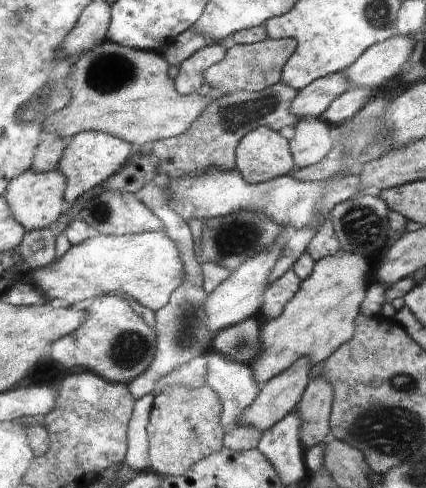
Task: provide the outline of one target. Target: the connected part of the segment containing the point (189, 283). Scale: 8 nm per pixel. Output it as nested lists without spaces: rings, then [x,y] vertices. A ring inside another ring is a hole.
[[[159,181],[144,185],[137,192],[137,196],[162,220],[165,233],[169,234],[175,242],[178,242],[178,249],[182,251],[180,256],[184,265],[185,279],[177,289],[171,292],[167,305],[154,311],[154,328],[155,333],[158,333],[158,349],[154,353],[151,365],[141,375],[127,383],[135,401],[148,393],[153,393],[164,377],[175,372],[183,364],[196,357],[206,355],[213,348],[213,337],[208,330],[208,313],[206,310],[206,299],[209,294],[204,289],[202,260],[198,258],[197,245],[194,244],[191,230],[187,222],[171,209]]]

